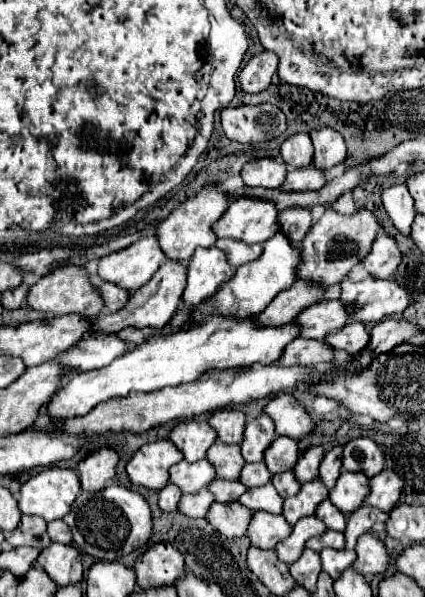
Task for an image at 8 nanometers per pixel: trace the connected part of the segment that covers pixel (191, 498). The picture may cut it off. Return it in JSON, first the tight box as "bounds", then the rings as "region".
{"bounds":[179,489,215,517],"region":[[[201,489],[199,493],[193,495],[183,495],[179,499],[179,513],[183,513],[185,517],[205,517],[209,505],[215,501],[215,497],[209,497],[209,489]]]}

